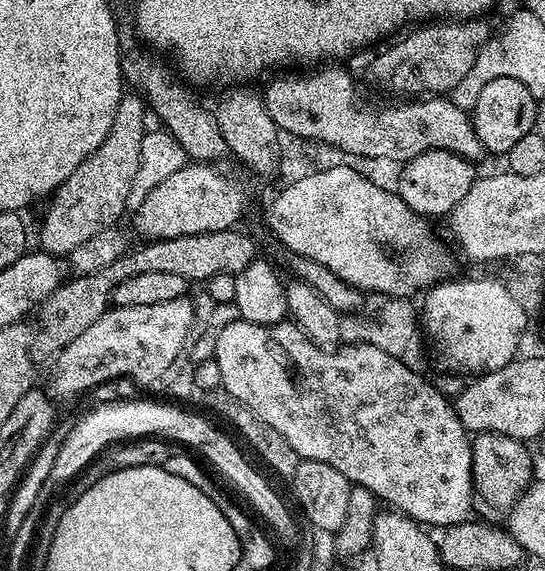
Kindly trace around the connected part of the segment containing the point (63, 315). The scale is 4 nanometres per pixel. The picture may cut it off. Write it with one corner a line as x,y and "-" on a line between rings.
241,230
211,232
197,236
183,236
169,240
153,240
145,243
145,248
129,251
97,272
85,272
77,275
76,280
65,279
59,288
41,302
38,309
40,316
40,336
52,347
52,350
65,348
78,334
82,334
93,322
98,322
109,305
112,304
114,290
126,278
134,274
178,274
189,282
207,282
214,274
235,274
246,270
252,260
257,259
256,244

